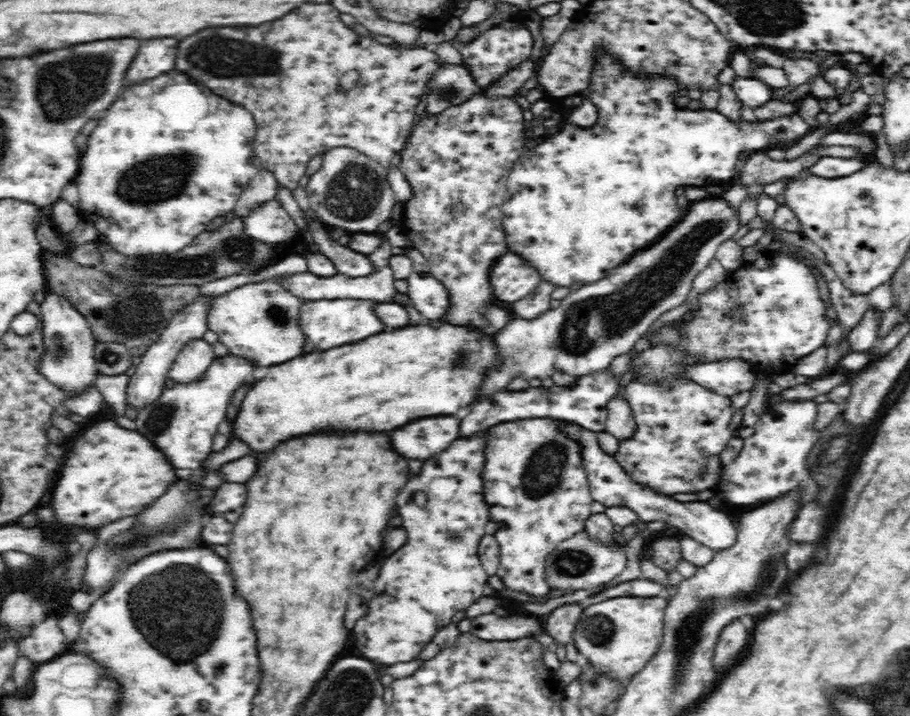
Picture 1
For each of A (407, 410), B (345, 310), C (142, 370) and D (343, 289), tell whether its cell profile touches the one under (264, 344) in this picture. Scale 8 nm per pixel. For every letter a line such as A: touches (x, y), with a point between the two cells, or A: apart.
A: touches (284, 361)
B: touches (298, 328)
C: touches (206, 315)
D: touches (289, 291)

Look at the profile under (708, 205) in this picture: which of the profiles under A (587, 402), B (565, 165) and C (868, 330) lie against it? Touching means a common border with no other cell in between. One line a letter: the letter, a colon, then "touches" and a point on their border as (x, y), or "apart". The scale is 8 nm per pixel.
A: touches (489, 398)
B: touches (676, 225)
C: apart

